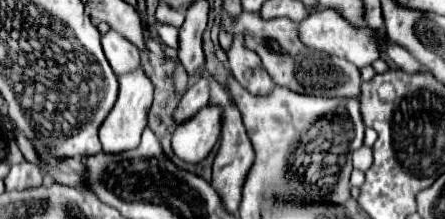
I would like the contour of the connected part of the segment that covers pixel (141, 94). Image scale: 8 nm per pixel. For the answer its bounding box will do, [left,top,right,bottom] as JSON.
[100,70,154,152]

